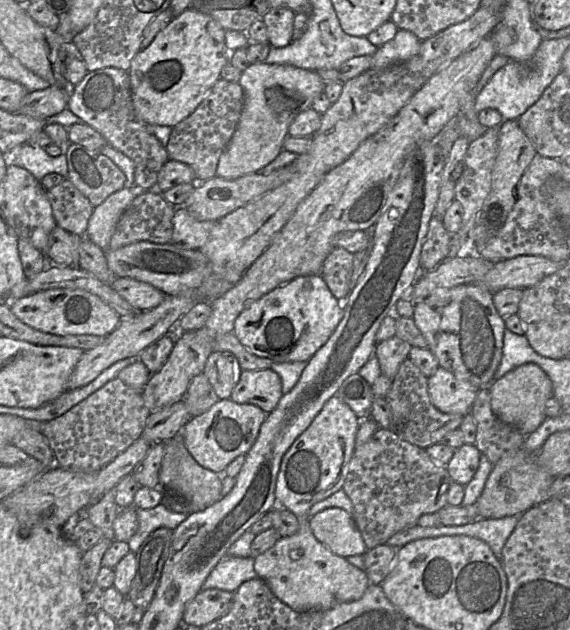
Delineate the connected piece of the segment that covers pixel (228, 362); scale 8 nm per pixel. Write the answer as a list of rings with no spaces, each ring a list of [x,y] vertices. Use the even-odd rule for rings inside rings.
[[[227,351],[212,352],[205,363],[204,375],[219,399],[229,399],[242,369],[237,358]]]

